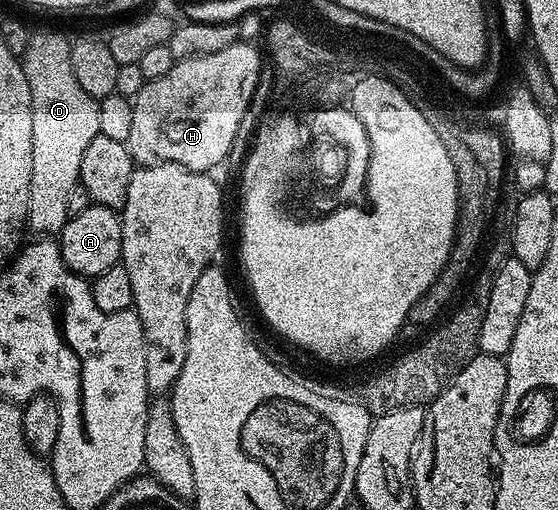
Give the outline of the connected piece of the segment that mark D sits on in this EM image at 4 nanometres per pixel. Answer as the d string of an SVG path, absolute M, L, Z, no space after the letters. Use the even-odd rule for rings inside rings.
M58 31L33 32L26 51L20 57L22 68L28 77L28 89L32 93L32 185L28 193L26 221L29 230L34 230L33 234L38 237L54 237L64 229L66 220L70 218L68 193L72 190L72 185L79 183L84 149L100 129L99 100L80 89L80 81L76 81L76 73L72 73L70 45L71 40L65 39Z

